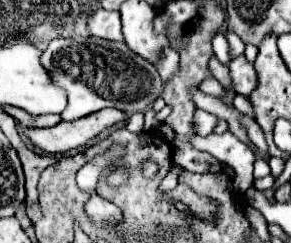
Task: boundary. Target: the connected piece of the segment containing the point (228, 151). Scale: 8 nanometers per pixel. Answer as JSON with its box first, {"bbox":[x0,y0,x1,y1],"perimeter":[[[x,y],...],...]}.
{"bbox":[189,132,255,192],"perimeter":[[[225,132],[221,136],[215,133],[207,137],[193,135],[189,141],[195,148],[211,152],[215,158],[229,164],[235,170],[233,186],[237,192],[247,192],[249,188],[253,188],[255,154],[249,150],[249,146],[241,144],[231,132]]]}

